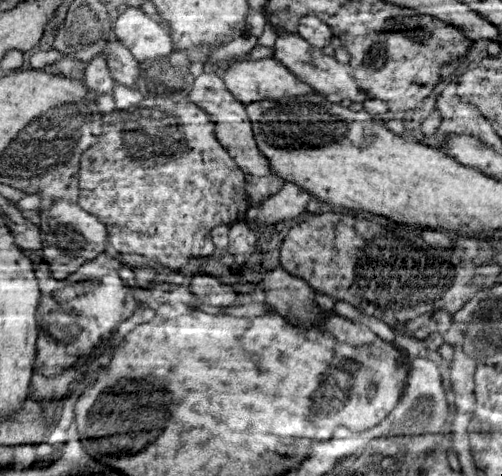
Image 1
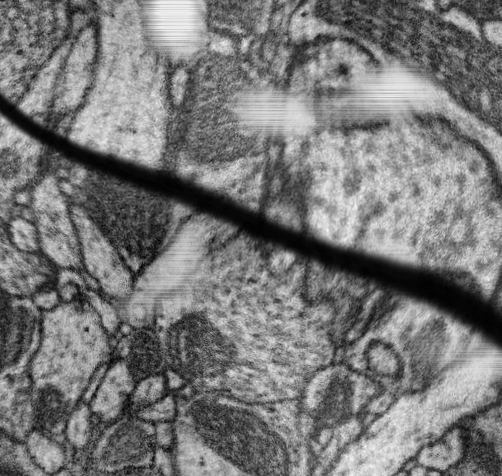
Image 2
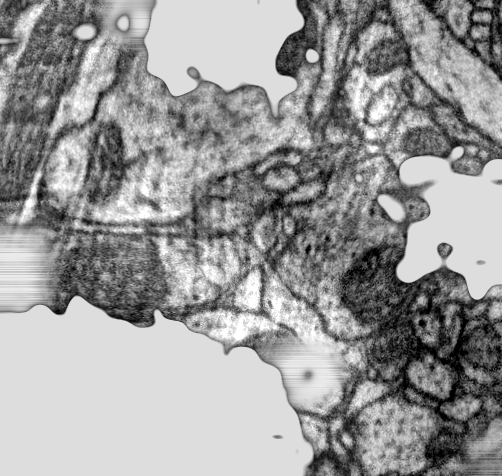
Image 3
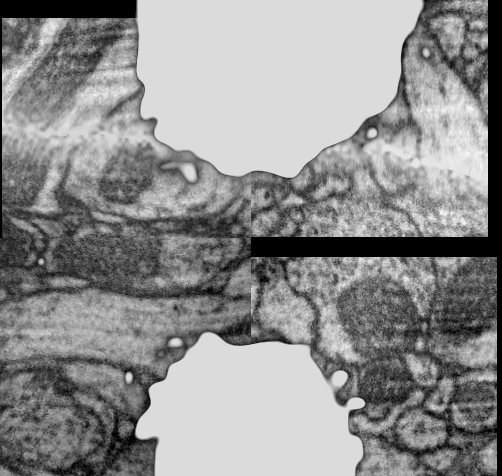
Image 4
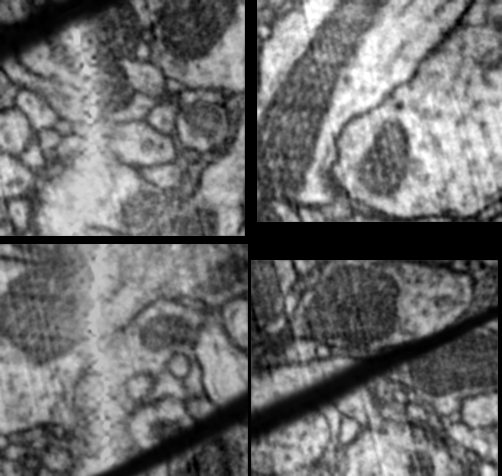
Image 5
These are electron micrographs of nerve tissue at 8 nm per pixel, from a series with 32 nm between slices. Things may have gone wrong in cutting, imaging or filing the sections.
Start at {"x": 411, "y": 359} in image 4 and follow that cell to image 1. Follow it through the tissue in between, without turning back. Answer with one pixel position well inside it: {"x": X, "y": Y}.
{"x": 120, "y": 61}

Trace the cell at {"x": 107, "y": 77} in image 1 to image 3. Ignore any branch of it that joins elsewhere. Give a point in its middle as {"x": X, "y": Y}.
{"x": 452, "y": 314}

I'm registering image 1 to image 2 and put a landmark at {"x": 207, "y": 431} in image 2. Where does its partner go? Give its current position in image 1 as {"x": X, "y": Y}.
{"x": 62, "y": 109}

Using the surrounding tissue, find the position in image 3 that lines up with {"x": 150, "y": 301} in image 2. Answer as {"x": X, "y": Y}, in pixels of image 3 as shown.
{"x": 340, "y": 344}

